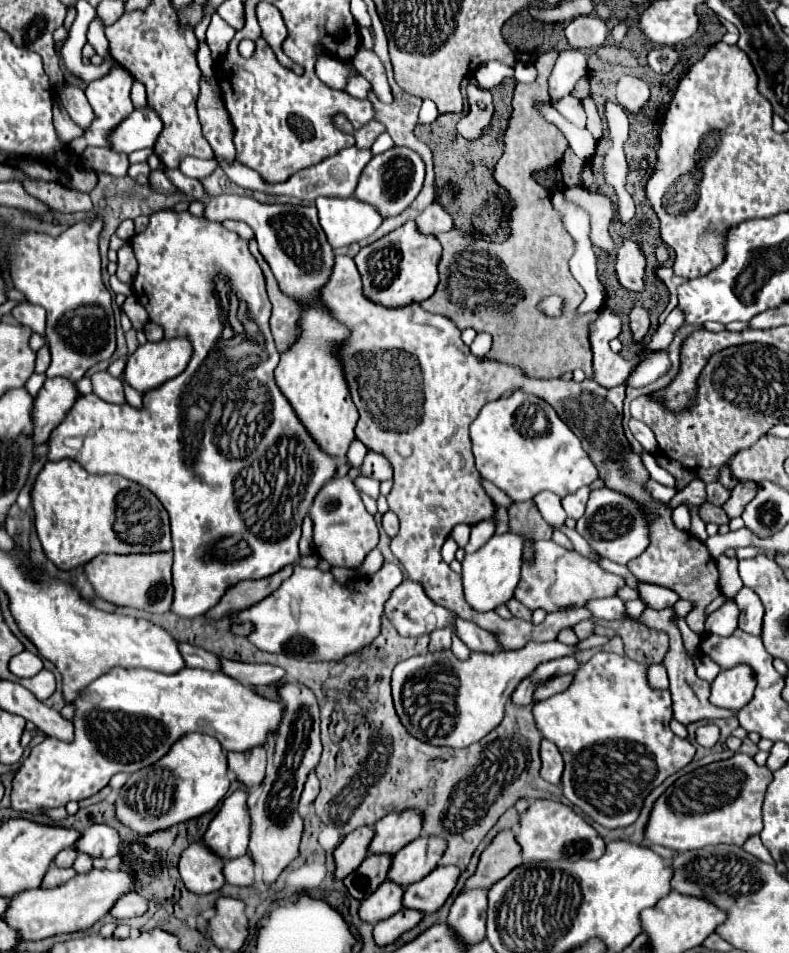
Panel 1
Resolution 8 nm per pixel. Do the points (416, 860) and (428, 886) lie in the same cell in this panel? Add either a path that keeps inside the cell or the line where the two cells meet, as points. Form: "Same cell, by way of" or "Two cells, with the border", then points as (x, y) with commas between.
Two cells, with the border (404, 890), (409, 885), (418, 883), (438, 866)

